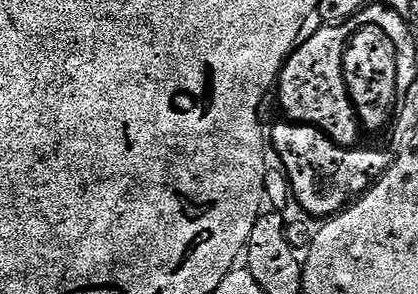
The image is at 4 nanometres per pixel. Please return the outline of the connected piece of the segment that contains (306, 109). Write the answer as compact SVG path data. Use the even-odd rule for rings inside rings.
M324 24L320 28L304 45L302 42L280 68L277 93L279 89L288 119L300 121L300 126L314 127L320 133L329 132L343 138L360 136L361 131L353 119L351 96L345 91L343 65L335 58L345 47L342 38L349 32L348 26Z

